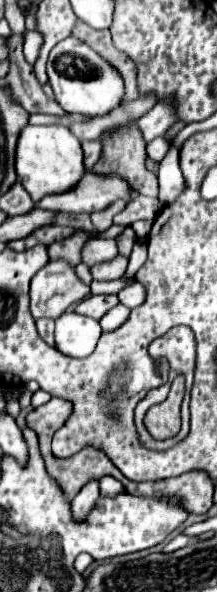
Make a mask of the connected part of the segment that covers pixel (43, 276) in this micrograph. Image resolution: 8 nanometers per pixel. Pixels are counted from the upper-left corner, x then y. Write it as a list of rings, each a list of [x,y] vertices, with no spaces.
[[[49,260],[31,280],[31,316],[59,318],[71,304],[81,302],[89,286],[75,276],[75,268],[65,260]]]

